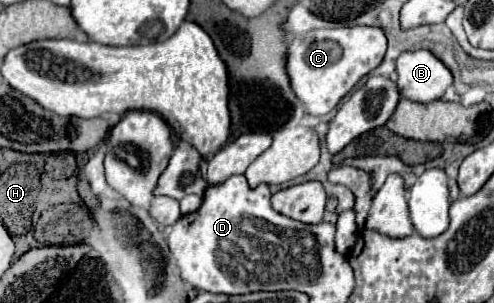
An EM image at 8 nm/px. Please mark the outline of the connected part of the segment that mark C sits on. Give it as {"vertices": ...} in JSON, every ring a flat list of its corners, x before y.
{"vertices":[[334,27,314,29,292,37,288,45,288,77,296,97,312,115,330,113,352,87,376,69,386,55,388,39,380,27]]}

